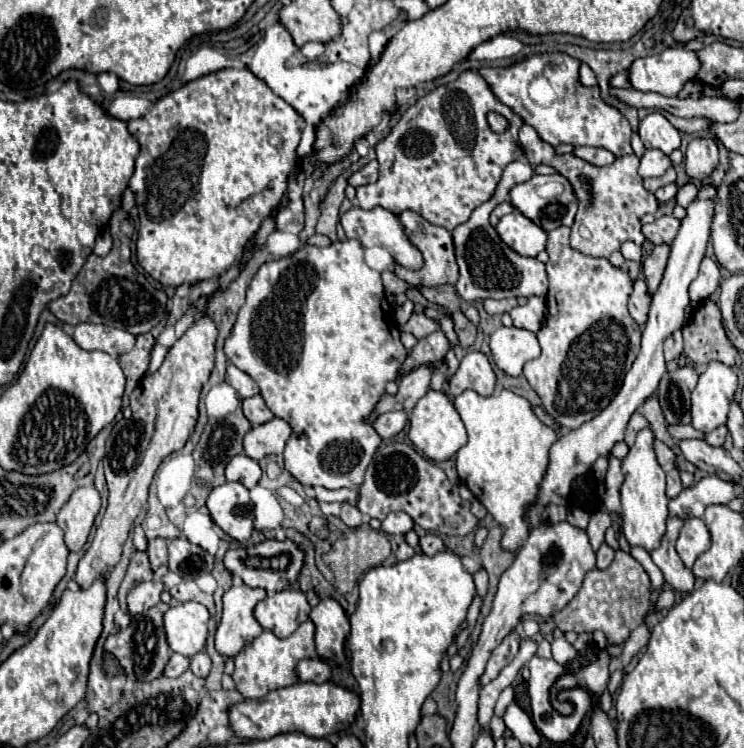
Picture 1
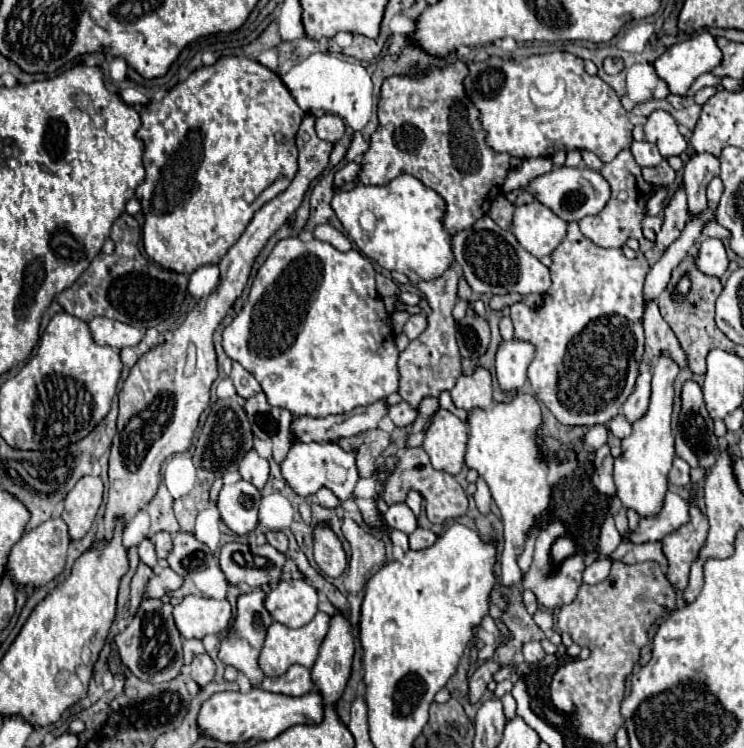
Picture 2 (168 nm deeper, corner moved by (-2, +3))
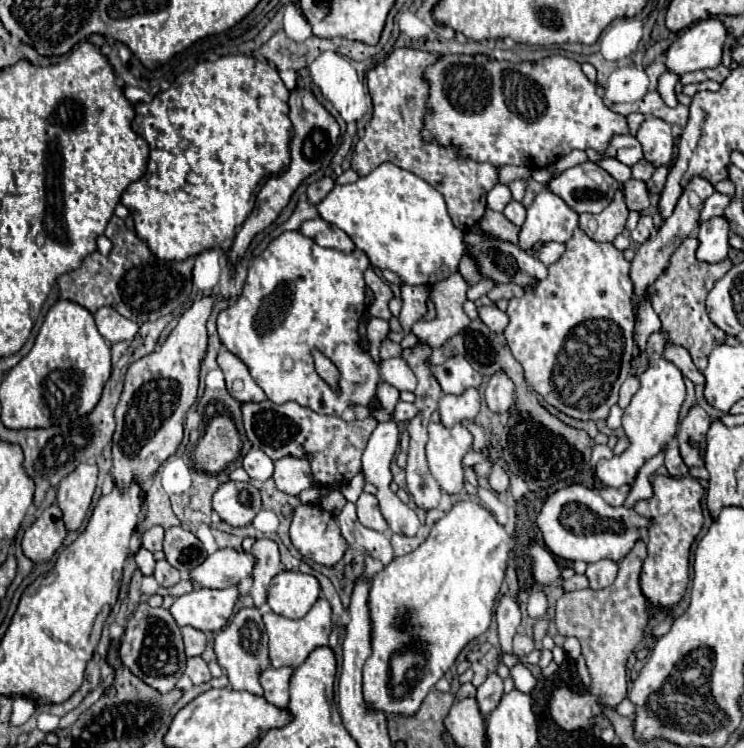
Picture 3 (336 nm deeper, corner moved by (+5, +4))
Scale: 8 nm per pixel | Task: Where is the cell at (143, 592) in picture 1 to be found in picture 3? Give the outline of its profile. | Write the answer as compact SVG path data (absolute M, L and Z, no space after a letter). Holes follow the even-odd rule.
M158 560L156 562L156 572L154 578L158 580L160 586L174 586L176 582L180 582L180 574L176 568L172 568L168 564L168 560Z

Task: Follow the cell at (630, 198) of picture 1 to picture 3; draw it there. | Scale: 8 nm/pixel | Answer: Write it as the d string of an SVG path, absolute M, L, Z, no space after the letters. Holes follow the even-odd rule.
M616 192L610 206L600 214L580 214L580 228L596 242L612 242L624 232L628 220L628 208L624 204L624 194Z

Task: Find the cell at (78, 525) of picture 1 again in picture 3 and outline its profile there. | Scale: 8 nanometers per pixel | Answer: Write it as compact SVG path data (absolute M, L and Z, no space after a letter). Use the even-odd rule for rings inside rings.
M80 464L70 476L66 476L58 486L58 506L64 512L64 522L68 530L78 530L92 502L96 488L98 466Z

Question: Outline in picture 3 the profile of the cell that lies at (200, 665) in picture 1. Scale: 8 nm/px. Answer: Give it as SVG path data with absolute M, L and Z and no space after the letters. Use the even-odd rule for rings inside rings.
M196 656L196 658L188 658L188 664L186 664L186 674L190 676L190 680L194 684L204 684L208 680L212 680L212 674L208 670L208 664Z

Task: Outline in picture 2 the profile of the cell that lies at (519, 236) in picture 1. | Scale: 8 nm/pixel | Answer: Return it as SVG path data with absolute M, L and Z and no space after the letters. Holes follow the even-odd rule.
M529 203L515 207L513 235L537 259L549 255L565 237L567 221L559 219L541 203Z

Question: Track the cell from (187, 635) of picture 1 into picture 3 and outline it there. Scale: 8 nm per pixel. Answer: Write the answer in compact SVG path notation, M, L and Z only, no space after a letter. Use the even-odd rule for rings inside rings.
M238 586L224 590L196 588L176 598L170 612L178 626L194 626L202 632L218 632L228 622L238 600Z

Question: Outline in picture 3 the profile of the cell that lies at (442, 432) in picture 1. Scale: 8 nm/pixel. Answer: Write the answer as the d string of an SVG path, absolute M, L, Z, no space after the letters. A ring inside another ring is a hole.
M430 422L428 434L430 440L426 444L426 456L432 476L444 492L460 494L464 490L462 458L472 450L472 434L462 424L444 428L434 422Z

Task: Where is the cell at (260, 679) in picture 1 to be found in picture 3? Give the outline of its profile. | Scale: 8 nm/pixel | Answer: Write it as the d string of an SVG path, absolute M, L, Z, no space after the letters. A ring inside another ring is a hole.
M318 598L318 602L310 608L310 612L298 620L290 620L290 618L278 616L274 612L266 612L262 618L266 624L268 638L270 638L270 644L268 644L270 646L270 662L274 668L300 666L314 648L328 644L328 636L332 632L332 608L326 598Z

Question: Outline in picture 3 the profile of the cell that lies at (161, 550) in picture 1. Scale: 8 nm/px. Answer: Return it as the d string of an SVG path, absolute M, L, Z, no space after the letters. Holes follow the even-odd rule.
M152 526L150 530L146 530L142 534L142 546L150 552L162 550L162 542L164 542L164 528L162 526Z

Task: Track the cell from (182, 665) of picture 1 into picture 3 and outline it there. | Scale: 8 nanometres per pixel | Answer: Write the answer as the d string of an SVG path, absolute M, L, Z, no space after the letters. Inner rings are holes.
M184 626L182 628L182 636L184 636L184 646L186 646L186 656L200 656L208 644L208 638L202 630Z

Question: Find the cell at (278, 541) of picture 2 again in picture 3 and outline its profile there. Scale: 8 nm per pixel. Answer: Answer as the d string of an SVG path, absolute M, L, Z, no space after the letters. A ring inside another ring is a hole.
M262 538L262 540L254 542L254 546L250 548L250 554L256 558L254 572L252 572L254 584L250 588L250 596L252 596L256 608L264 608L268 584L278 574L278 568L280 568L278 546L272 540Z

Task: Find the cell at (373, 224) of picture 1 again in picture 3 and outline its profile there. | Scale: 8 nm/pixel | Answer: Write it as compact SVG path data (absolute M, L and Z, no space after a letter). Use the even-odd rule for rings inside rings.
M392 162L380 164L374 172L354 184L336 184L316 206L318 214L342 228L366 252L372 268L392 270L404 284L436 284L458 270L466 250L464 232L448 216L444 196L420 176L398 168Z

